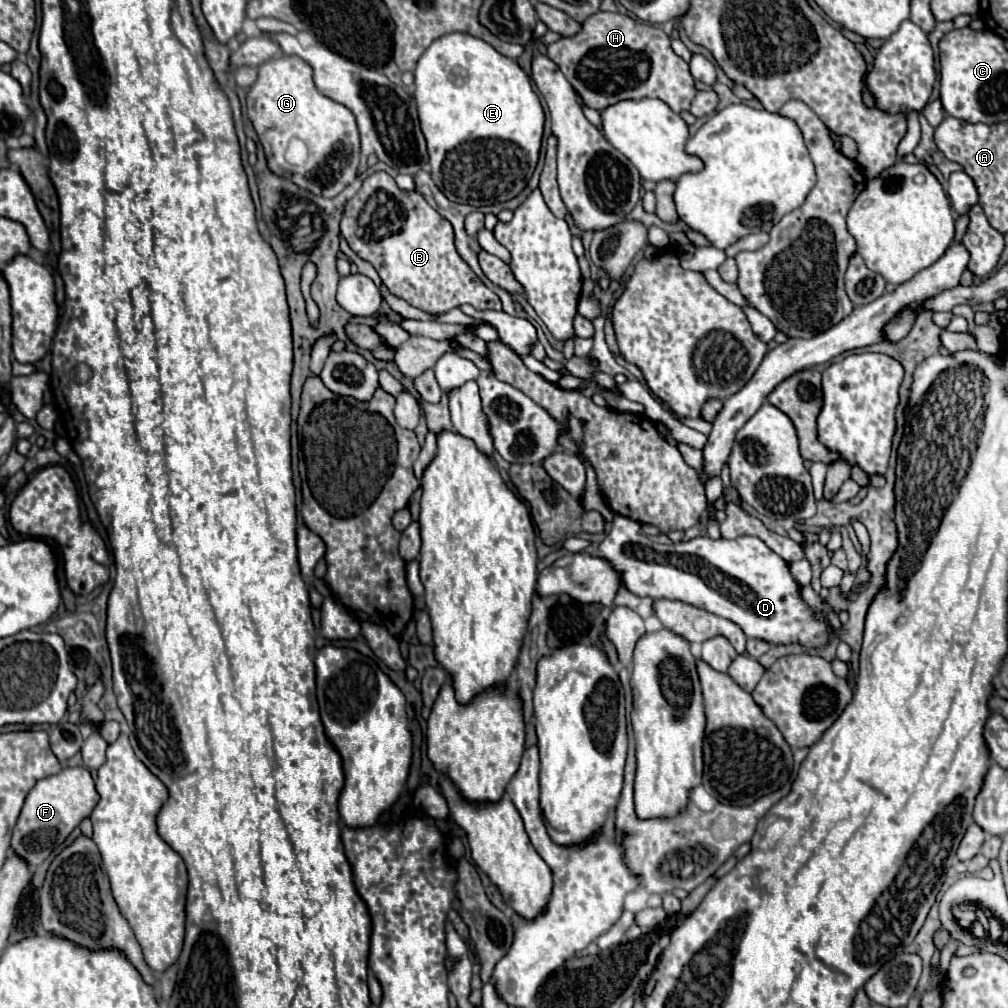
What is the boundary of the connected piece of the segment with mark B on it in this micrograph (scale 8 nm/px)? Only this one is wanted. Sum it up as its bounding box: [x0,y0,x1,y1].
[340,172,502,314]

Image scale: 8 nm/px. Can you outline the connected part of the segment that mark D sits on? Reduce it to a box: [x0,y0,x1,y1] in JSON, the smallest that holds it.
[600,518,828,646]

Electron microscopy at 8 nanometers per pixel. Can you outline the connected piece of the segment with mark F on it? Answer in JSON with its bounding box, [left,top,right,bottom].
[10,766,98,866]

